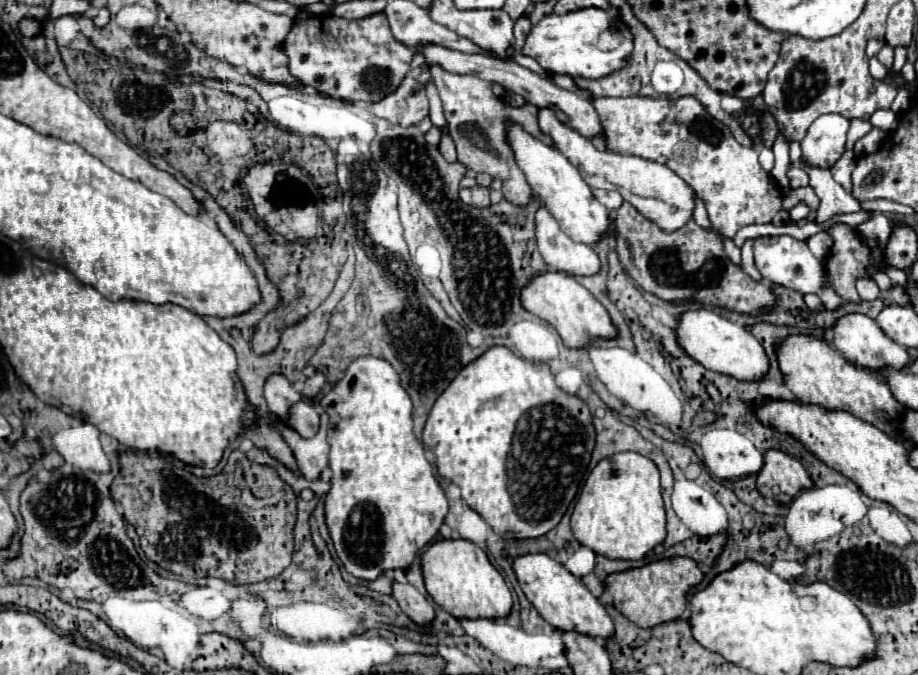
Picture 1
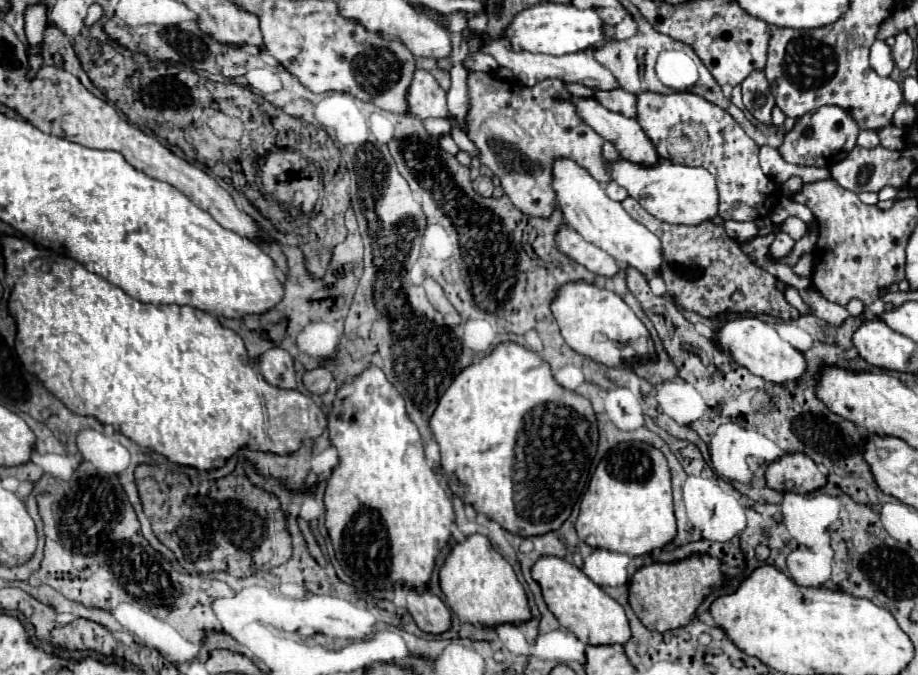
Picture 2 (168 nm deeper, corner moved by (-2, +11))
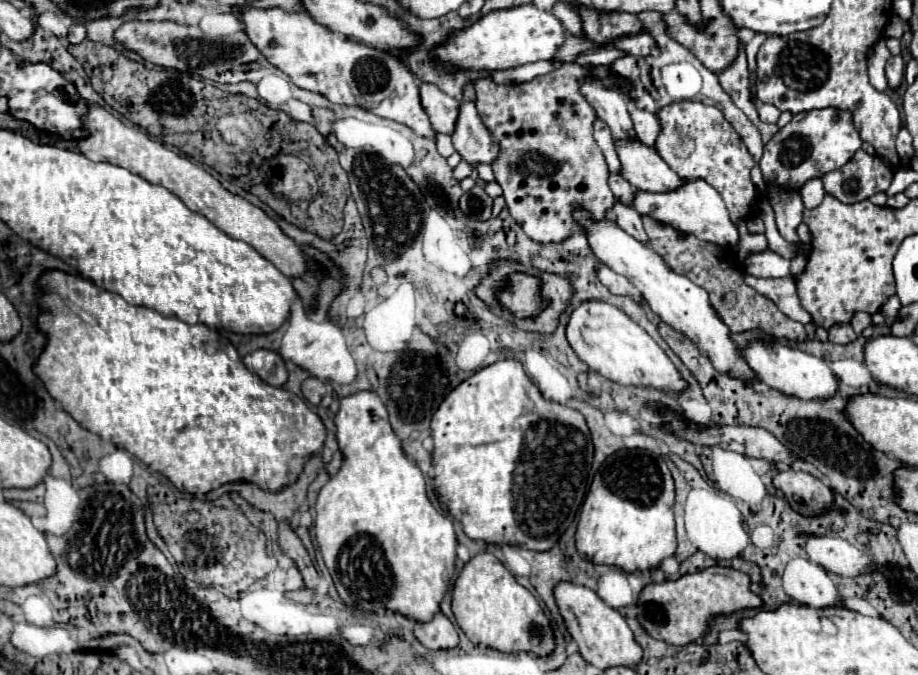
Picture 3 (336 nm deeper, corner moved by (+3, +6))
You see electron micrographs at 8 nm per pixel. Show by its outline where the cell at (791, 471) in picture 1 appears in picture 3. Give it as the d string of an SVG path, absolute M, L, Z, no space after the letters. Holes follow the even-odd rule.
M780 471L774 477L774 487L784 493L790 507L802 515L820 515L832 505L832 489L818 477L804 471Z

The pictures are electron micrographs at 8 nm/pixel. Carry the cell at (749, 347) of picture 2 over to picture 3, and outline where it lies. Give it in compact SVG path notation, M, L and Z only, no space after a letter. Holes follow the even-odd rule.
M750 339L748 345L744 349L740 349L740 353L742 353L744 361L748 363L748 367L756 373L756 377L762 383L766 383L768 387L772 387L784 395L798 397L798 399L828 399L836 391L838 379L828 369L824 359L804 353L796 347L780 345L776 341L772 341L772 345L766 345L760 339Z

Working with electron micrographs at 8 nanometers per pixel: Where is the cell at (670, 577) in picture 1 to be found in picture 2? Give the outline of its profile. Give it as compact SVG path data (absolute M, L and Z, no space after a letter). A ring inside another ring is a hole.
M689 556L681 562L673 564L651 564L643 566L635 572L631 582L629 604L637 618L655 632L675 630L679 626L687 626L693 620L699 604L725 582L725 574L721 570L721 560L713 556Z

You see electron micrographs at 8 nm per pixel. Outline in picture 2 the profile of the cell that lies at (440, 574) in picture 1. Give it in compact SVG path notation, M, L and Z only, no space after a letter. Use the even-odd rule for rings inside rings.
M481 534L469 536L463 544L457 544L451 550L439 572L439 582L443 594L447 596L447 606L461 622L495 628L501 624L521 624L531 620L525 588L517 580L511 564L495 552L491 542Z

